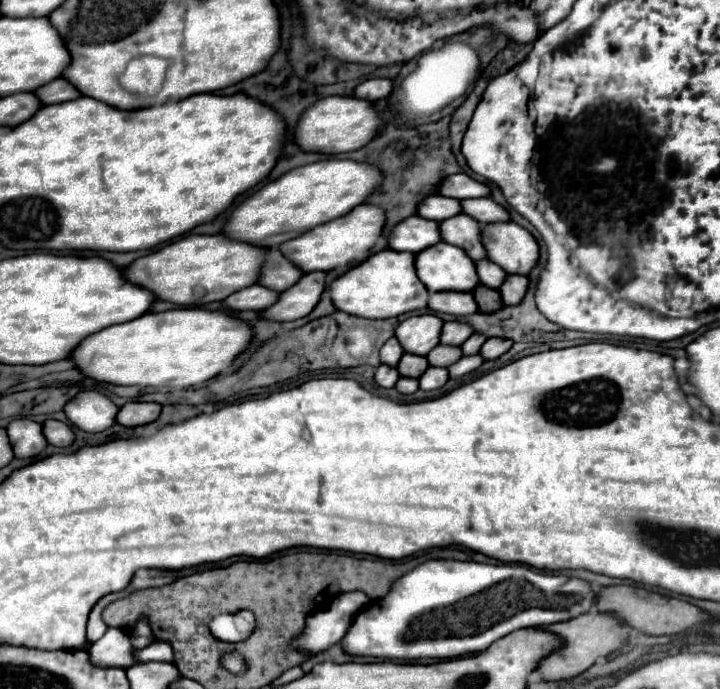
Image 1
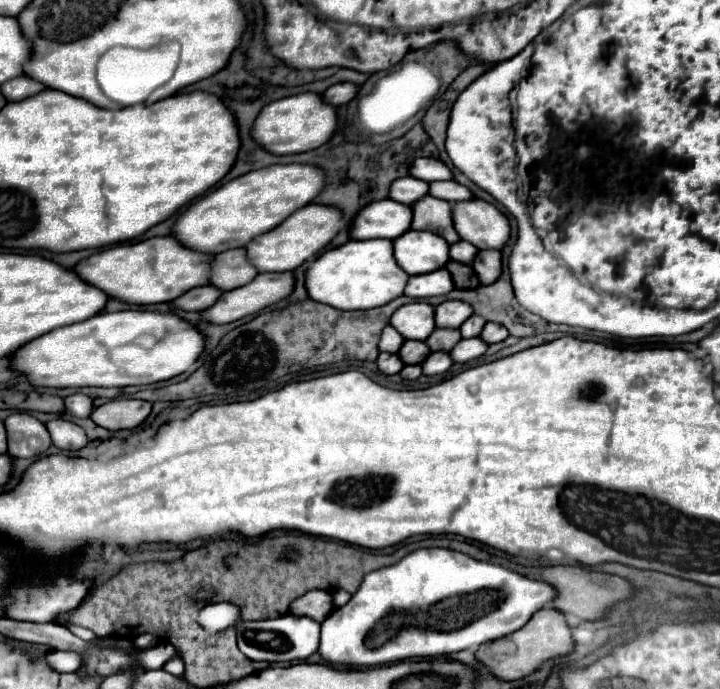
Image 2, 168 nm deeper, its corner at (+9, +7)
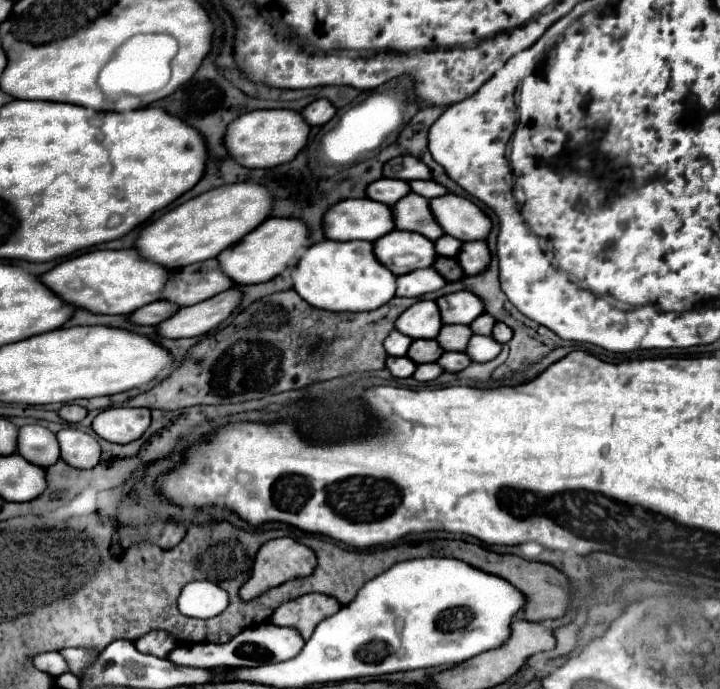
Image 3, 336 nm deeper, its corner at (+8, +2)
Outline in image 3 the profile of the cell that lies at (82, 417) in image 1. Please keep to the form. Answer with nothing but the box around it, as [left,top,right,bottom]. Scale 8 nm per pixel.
[59,405,87,423]

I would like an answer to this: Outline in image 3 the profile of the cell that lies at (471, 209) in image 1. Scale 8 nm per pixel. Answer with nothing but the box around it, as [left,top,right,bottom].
[409,179,447,199]

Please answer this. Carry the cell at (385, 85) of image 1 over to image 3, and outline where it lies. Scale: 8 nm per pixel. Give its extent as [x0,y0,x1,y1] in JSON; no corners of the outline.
[301,99,335,127]

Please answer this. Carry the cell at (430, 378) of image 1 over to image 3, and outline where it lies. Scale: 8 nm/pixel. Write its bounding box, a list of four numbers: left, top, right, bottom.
[437,353,471,373]

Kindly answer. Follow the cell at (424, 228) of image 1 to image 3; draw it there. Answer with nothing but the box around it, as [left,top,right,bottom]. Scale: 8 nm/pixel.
[323,199,395,241]

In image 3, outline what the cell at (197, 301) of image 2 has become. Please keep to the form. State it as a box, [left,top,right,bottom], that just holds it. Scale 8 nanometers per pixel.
[129,301,179,325]

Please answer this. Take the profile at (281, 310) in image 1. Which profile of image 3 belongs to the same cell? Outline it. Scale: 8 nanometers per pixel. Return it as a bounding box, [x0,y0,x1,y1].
[155,289,239,339]

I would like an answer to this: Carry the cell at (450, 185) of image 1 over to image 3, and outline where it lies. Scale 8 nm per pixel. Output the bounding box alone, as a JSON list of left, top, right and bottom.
[383,155,431,181]

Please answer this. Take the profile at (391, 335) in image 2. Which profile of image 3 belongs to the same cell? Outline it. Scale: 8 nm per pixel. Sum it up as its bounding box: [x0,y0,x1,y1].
[385,329,413,357]

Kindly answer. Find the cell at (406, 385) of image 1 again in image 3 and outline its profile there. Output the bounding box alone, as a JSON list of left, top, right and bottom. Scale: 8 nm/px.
[415,363,443,381]

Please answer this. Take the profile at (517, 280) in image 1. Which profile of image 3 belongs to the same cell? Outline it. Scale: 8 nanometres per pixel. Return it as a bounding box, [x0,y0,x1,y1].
[457,241,491,275]

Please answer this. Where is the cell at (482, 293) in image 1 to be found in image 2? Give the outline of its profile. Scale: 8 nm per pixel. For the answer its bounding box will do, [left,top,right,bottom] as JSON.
[446,262,480,290]

